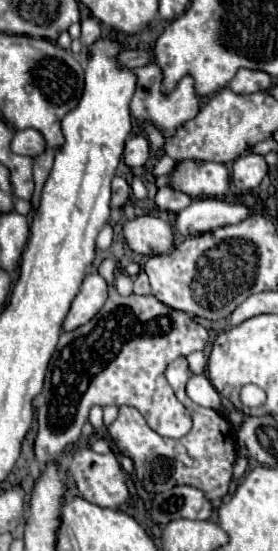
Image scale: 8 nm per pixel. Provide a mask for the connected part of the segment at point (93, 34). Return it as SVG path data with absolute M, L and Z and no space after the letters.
M86 18L80 22L82 24L82 34L80 34L80 40L82 40L82 46L90 46L92 42L96 42L100 36L102 36L102 30L100 30L100 24L94 20L94 18Z

